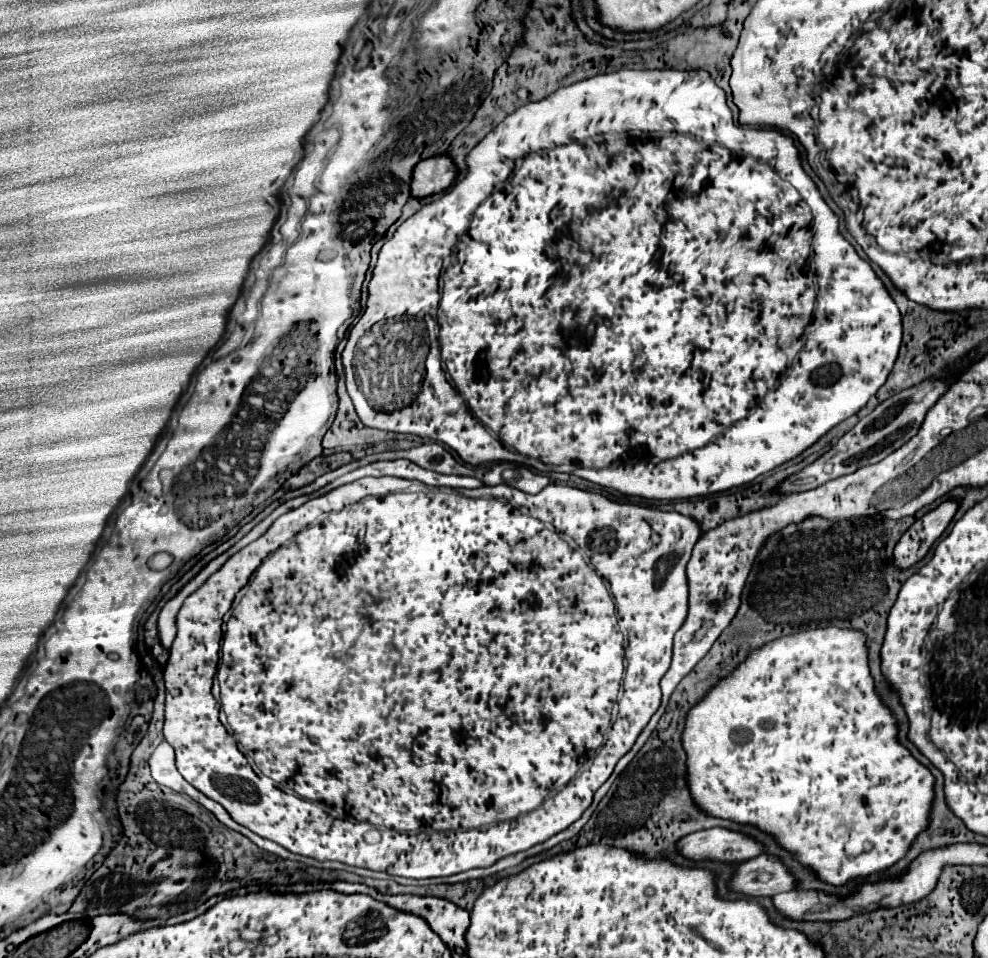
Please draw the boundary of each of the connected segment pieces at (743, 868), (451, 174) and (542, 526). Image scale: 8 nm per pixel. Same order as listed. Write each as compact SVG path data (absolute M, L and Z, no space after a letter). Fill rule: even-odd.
M757 856L743 862L727 882L731 892L745 896L775 896L793 890L793 876L773 856Z
M441 154L429 160L421 160L419 166L413 170L413 180L411 180L411 196L413 198L427 198L437 192L443 192L449 188L455 180L455 166L449 156Z
M381 476L361 478L351 484L343 484L323 496L311 498L297 510L283 514L261 538L233 554L221 570L217 570L195 594L183 602L177 614L177 636L165 666L163 726L165 741L175 748L177 770L197 790L217 800L235 822L247 826L267 840L281 844L293 854L309 856L321 862L337 860L349 866L387 872L391 876L434 878L459 874L471 868L487 868L503 856L541 844L581 818L581 814L591 806L597 788L603 786L605 780L613 774L615 764L631 750L637 736L659 708L659 680L671 664L673 636L687 618L689 586L685 566L701 534L703 532L699 522L679 512L663 512L627 501L615 502L601 494L559 484L549 484L533 496L511 486L457 490L427 484L423 486L417 480ZM245 584L245 594L227 620L221 648L221 666L217 672L221 686L221 708L233 730L231 736L219 722L219 706L211 694L211 686L219 661L223 614L231 608L235 594ZM619 630L627 638L625 650L621 650L626 669L619 716L611 726L611 710L617 702L619 680L623 676L621 672L611 672L611 668L619 668L611 658L611 650L617 646L617 638L623 636ZM369 832L377 832L379 838L369 840Z

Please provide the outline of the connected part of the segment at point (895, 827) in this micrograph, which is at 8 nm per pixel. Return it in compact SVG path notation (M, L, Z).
M819 628L819 630L803 630L797 634L781 636L775 642L753 650L745 662L741 662L731 674L719 678L711 690L693 706L685 718L685 730L681 734L683 750L687 754L687 786L693 798L693 804L703 810L707 816L725 818L737 824L749 824L759 828L761 832L775 838L779 848L793 854L801 868L811 870L813 876L835 888L843 888L847 884L857 884L871 874L885 872L895 866L901 858L907 856L915 838L929 828L931 810L935 802L935 776L927 766L923 766L917 758L913 758L911 750L899 742L899 724L891 714L889 706L883 704L879 692L875 690L875 680L869 670L869 646L867 634L855 628Z

